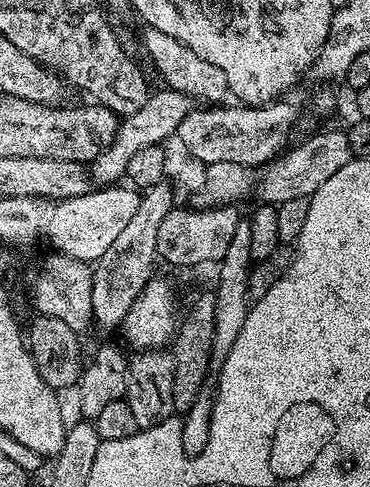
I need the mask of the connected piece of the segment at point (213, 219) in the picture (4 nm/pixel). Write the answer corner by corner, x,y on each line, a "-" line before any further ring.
223,204
212,208
174,206
160,223
157,255
177,268
193,268
196,264
216,265
227,254
239,219
236,207

